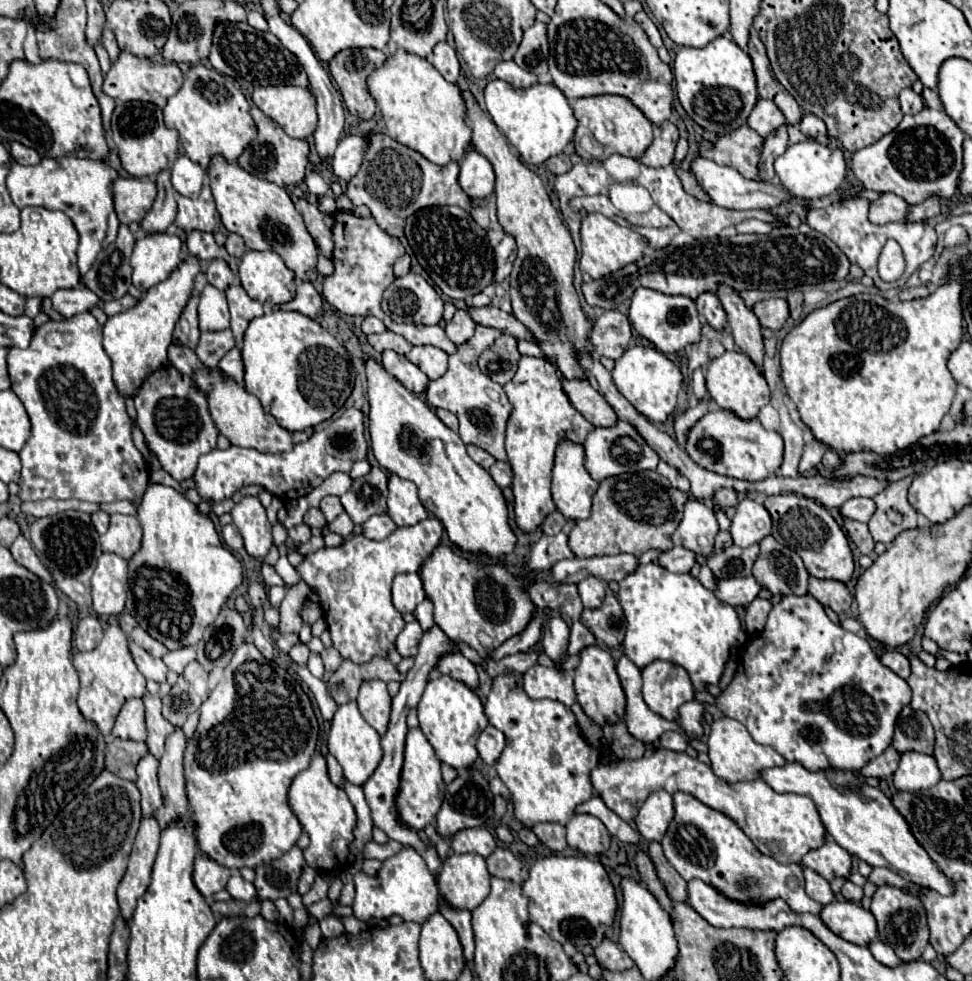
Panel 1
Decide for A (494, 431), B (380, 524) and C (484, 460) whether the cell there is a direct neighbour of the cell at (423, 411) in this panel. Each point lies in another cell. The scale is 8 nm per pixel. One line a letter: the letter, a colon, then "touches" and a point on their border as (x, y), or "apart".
A: touches (428, 402)
B: apart
C: touches (474, 460)

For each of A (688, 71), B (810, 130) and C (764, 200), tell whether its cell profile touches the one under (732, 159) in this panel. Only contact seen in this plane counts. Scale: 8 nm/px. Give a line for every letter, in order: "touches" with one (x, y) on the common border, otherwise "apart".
A: touches (733, 130)
B: apart
C: touches (731, 168)

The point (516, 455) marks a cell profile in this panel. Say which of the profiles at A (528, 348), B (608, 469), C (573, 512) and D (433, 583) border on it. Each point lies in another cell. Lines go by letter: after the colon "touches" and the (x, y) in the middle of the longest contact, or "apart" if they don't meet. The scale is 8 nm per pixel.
A: touches (541, 357)
B: touches (587, 435)
C: touches (552, 467)
D: apart

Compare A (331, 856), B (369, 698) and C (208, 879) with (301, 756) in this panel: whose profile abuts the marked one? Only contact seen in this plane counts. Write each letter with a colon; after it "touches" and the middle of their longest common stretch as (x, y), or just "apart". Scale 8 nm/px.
A: touches (287, 793)
B: apart
C: touches (215, 861)

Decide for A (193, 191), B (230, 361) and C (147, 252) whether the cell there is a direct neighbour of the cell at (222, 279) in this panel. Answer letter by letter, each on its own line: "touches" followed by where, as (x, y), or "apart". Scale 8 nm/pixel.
A: apart
B: apart
C: apart

